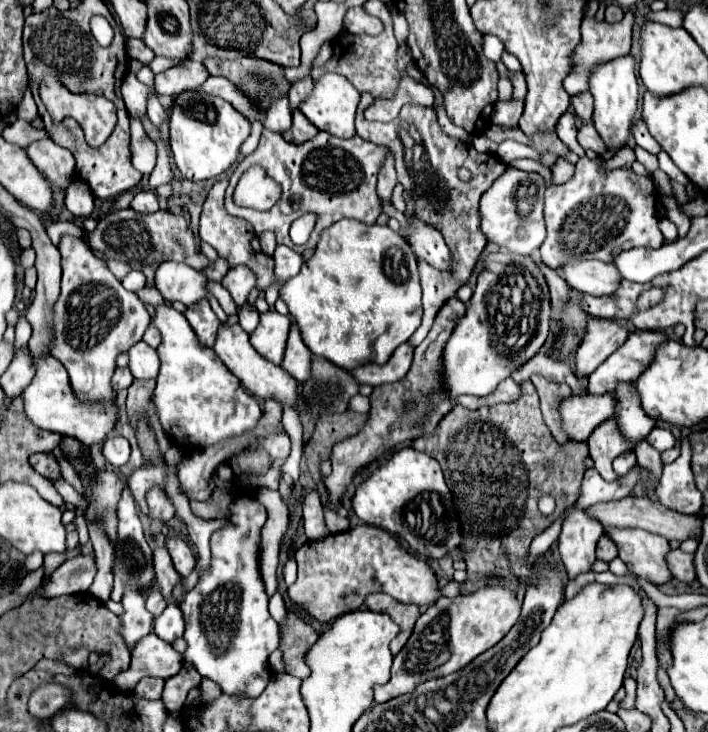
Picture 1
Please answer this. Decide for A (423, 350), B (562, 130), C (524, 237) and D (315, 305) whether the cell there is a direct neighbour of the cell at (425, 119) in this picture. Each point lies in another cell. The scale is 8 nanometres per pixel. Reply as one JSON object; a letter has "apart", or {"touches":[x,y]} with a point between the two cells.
{"A":{"touches":[433,320]},"B":"apart","C":{"touches":[479,202]},"D":{"touches":[421,298]}}

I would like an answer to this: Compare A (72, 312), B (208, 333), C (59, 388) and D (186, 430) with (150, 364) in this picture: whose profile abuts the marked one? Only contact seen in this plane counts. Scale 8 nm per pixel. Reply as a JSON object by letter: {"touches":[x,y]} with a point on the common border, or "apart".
{"A":{"touches":[133,344]},"B":"apart","C":"apart","D":{"touches":[159,362]}}

